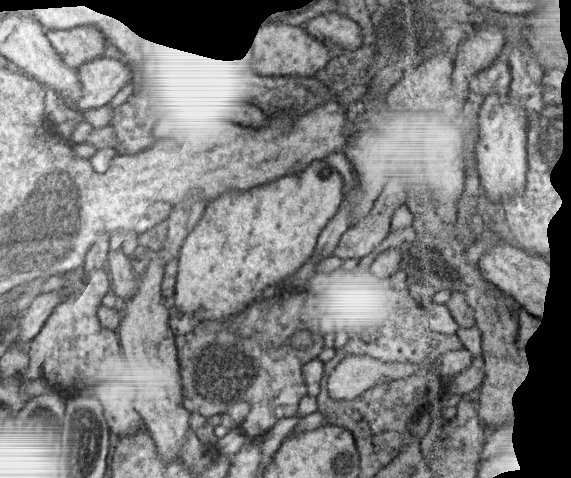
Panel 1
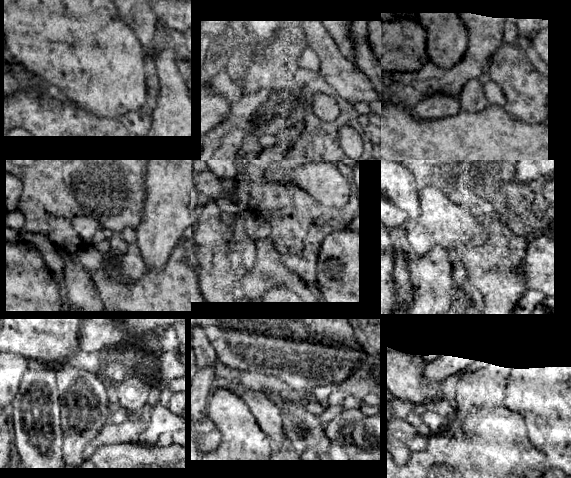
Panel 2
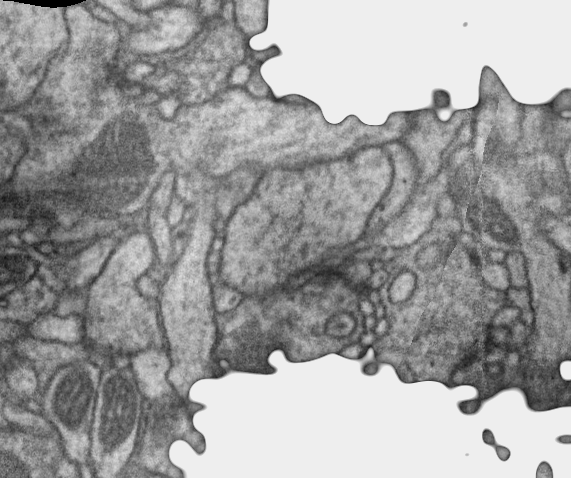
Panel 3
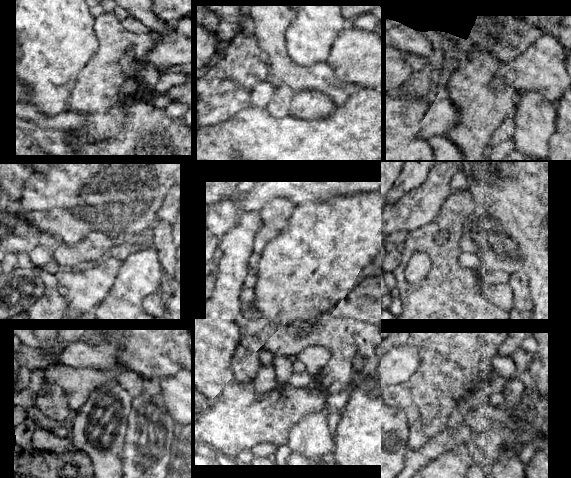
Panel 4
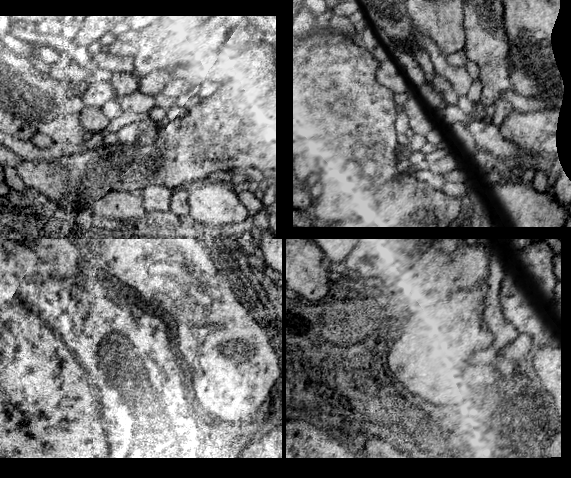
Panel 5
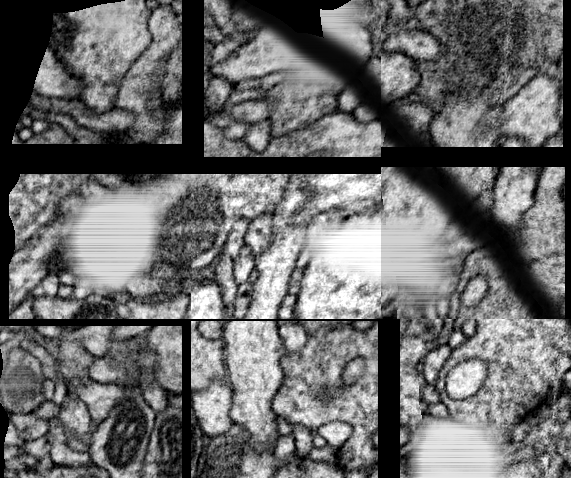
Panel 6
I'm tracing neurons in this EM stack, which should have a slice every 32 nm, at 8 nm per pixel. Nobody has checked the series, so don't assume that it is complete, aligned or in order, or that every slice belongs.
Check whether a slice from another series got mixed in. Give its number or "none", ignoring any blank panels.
5

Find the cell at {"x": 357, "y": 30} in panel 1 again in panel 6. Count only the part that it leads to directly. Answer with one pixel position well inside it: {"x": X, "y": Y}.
{"x": 415, "y": 43}

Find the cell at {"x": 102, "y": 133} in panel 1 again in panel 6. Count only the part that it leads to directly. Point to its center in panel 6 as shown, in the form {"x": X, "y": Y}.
{"x": 251, "y": 112}

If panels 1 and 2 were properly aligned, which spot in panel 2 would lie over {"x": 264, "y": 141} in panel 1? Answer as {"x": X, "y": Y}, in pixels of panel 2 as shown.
{"x": 412, "y": 136}

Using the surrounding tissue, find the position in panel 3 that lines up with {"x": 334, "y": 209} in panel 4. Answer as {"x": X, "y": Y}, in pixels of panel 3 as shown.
{"x": 303, "y": 173}

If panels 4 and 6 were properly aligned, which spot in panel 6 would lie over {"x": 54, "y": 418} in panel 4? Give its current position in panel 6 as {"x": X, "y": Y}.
{"x": 75, "y": 433}

